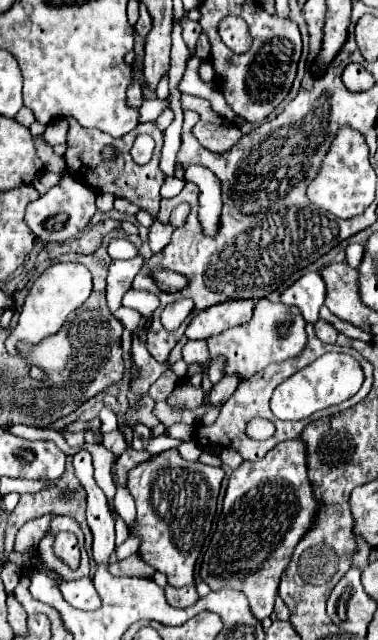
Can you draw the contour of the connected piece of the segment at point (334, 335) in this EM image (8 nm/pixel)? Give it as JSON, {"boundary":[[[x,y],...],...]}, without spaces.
{"boundary":[[[318,319],[318,323],[314,325],[316,327],[316,335],[318,339],[322,341],[332,341],[332,343],[338,343],[338,345],[352,345],[352,339],[346,337],[344,333],[340,333],[338,329],[334,329],[330,323],[326,323],[324,319]]]}

